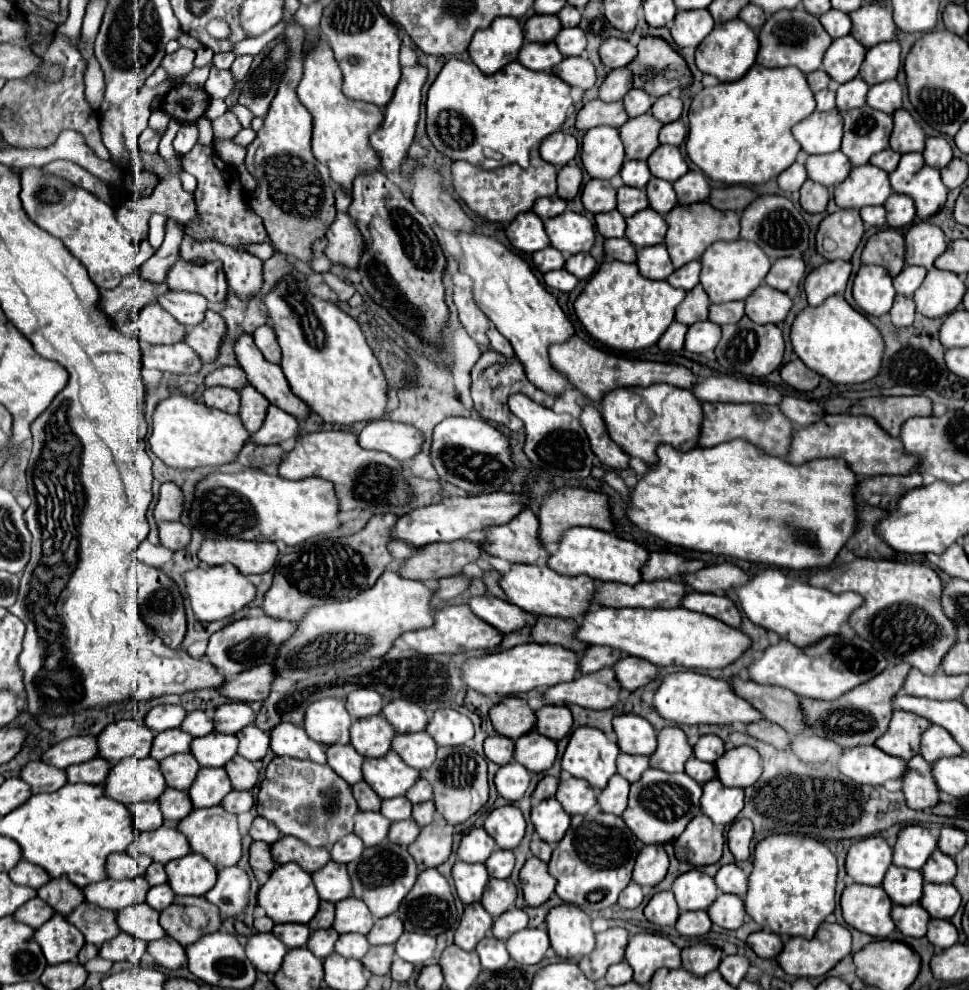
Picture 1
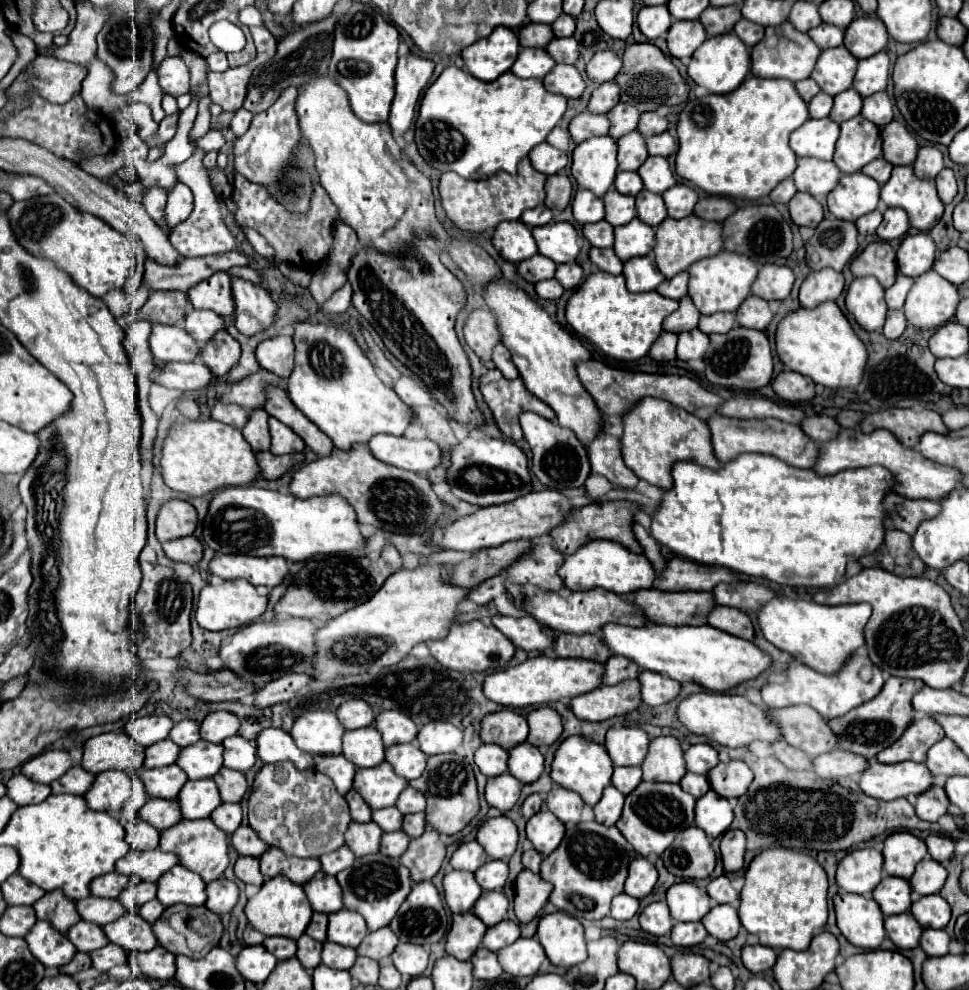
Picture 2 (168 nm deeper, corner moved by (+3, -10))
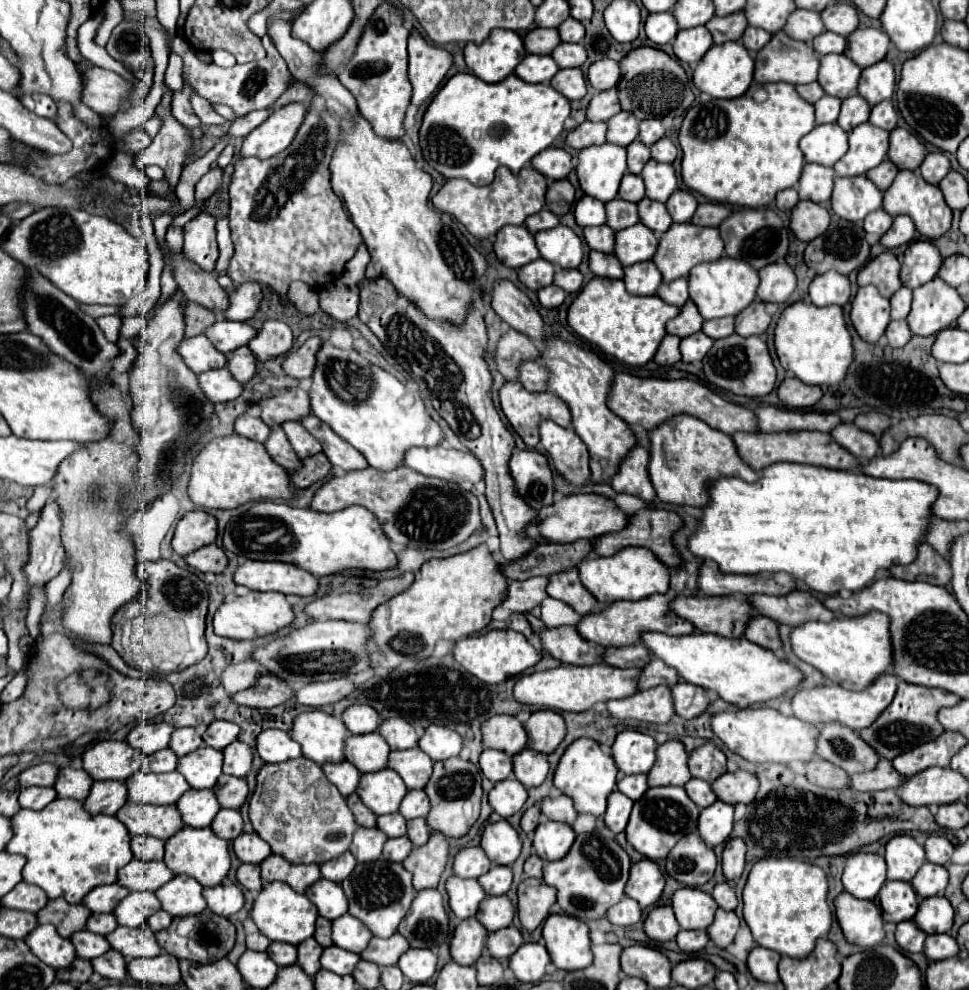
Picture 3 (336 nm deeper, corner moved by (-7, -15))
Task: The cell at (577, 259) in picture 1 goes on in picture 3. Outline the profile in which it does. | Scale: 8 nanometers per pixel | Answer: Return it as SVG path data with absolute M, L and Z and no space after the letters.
M556 269L556 275L554 275L554 285L562 287L566 293L578 293L582 289L582 283L584 283L584 277L578 269Z

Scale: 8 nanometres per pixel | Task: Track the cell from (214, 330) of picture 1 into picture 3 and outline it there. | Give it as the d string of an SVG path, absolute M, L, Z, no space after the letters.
M238 347L234 349L234 353L228 355L228 371L232 373L232 377L240 383L246 383L254 373L256 373L256 363L254 363L254 355L248 347Z

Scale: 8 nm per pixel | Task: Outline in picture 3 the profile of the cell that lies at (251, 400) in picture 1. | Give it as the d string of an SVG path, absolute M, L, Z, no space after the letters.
M272 427L272 431L270 431L264 447L266 447L266 451L270 453L270 457L272 457L278 465L282 465L284 469L290 469L290 471L292 471L292 469L298 469L298 467L300 467L300 459L298 459L298 455L292 451L292 447L290 447L290 443L288 443L282 427Z

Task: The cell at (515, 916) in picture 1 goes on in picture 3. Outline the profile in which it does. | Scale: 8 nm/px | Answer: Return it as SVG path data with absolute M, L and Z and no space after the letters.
M510 925L510 927L504 927L504 929L498 929L494 933L488 935L488 951L492 957L496 959L508 959L510 955L514 955L514 951L524 943L522 939L522 933Z

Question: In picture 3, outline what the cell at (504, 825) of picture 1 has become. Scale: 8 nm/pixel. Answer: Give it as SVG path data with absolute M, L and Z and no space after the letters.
M502 819L498 823L486 825L482 833L482 849L486 851L492 863L512 865L522 851L522 841L516 829L508 821Z

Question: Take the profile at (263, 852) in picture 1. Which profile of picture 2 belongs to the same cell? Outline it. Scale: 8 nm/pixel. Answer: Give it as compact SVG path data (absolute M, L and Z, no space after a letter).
M240 856L234 864L234 874L236 878L240 878L244 884L256 884L256 886L262 886L264 878L260 874L260 866L258 866L258 858L252 858L252 856Z

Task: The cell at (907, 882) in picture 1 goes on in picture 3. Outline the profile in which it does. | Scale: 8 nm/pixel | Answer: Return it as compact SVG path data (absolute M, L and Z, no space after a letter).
M886 881L874 903L880 907L882 917L888 923L912 919L918 911L918 895L914 895L914 887L902 881Z

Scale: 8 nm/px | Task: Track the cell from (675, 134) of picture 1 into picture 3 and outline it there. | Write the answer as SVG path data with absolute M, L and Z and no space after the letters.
M668 137L656 141L656 143L650 147L650 151L652 151L652 159L656 159L656 161L660 161L660 163L672 163L672 161L676 159L676 155L678 155L676 145L674 145Z

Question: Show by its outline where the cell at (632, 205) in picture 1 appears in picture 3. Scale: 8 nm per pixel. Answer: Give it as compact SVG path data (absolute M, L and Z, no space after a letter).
M620 197L612 199L606 203L606 225L612 227L614 231L620 231L620 229L626 229L626 227L632 227L640 221L638 217L638 207L636 203L630 203L630 201L624 201Z

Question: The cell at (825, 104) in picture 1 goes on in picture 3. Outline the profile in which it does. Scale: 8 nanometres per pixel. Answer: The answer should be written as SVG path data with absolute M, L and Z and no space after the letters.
M824 95L822 99L818 99L814 103L816 107L816 123L822 125L822 123L834 123L838 119L838 113L840 113L840 99L832 97L832 95Z

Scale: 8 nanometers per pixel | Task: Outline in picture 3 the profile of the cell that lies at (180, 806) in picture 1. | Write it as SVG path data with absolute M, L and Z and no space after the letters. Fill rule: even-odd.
M128 803L124 805L116 817L128 827L130 833L134 835L152 835L158 839L170 839L176 835L182 827L184 821L180 817L180 811L176 805L138 805L138 803ZM128 811L128 817L126 817Z

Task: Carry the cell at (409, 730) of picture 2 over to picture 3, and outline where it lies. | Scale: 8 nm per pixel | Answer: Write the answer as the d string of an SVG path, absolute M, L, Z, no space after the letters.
M386 719L380 723L378 731L386 739L390 749L412 749L414 745L418 745L414 727L404 719Z

